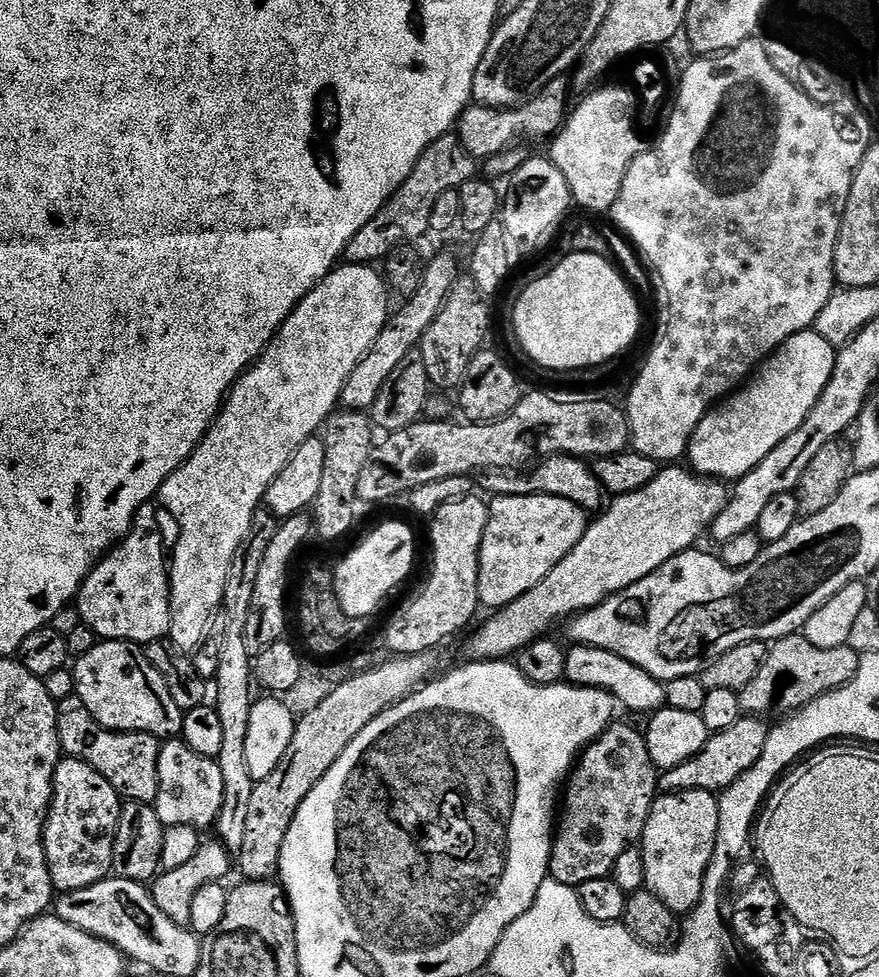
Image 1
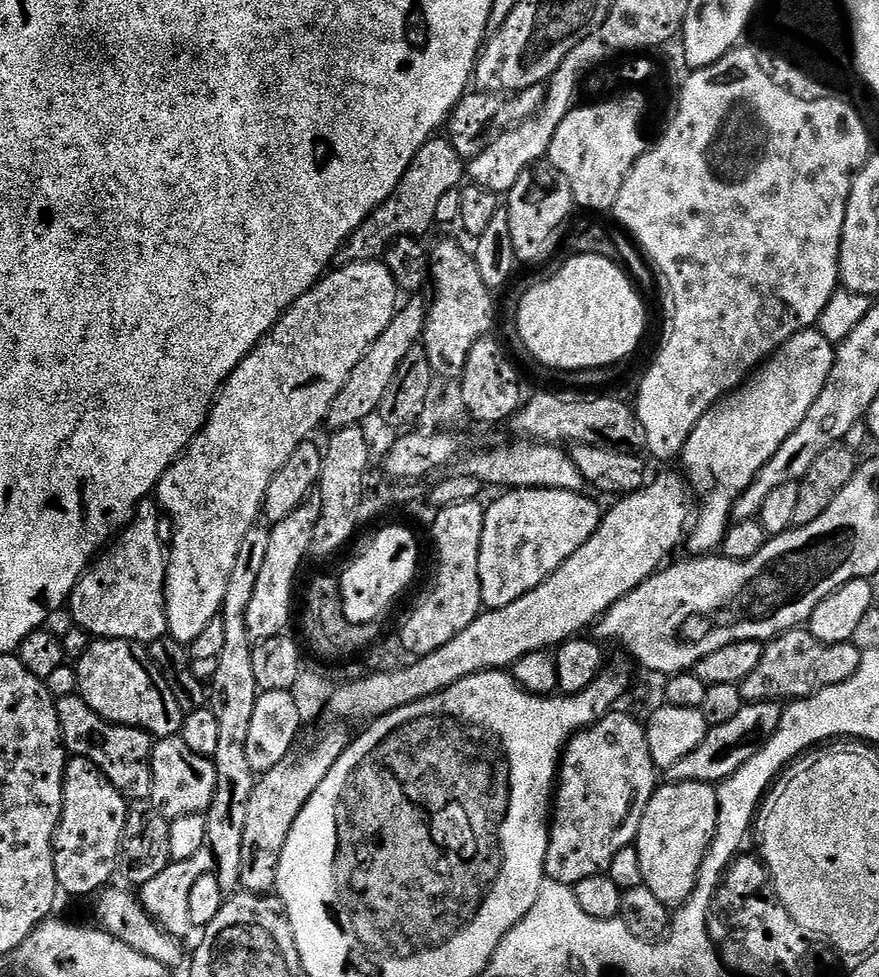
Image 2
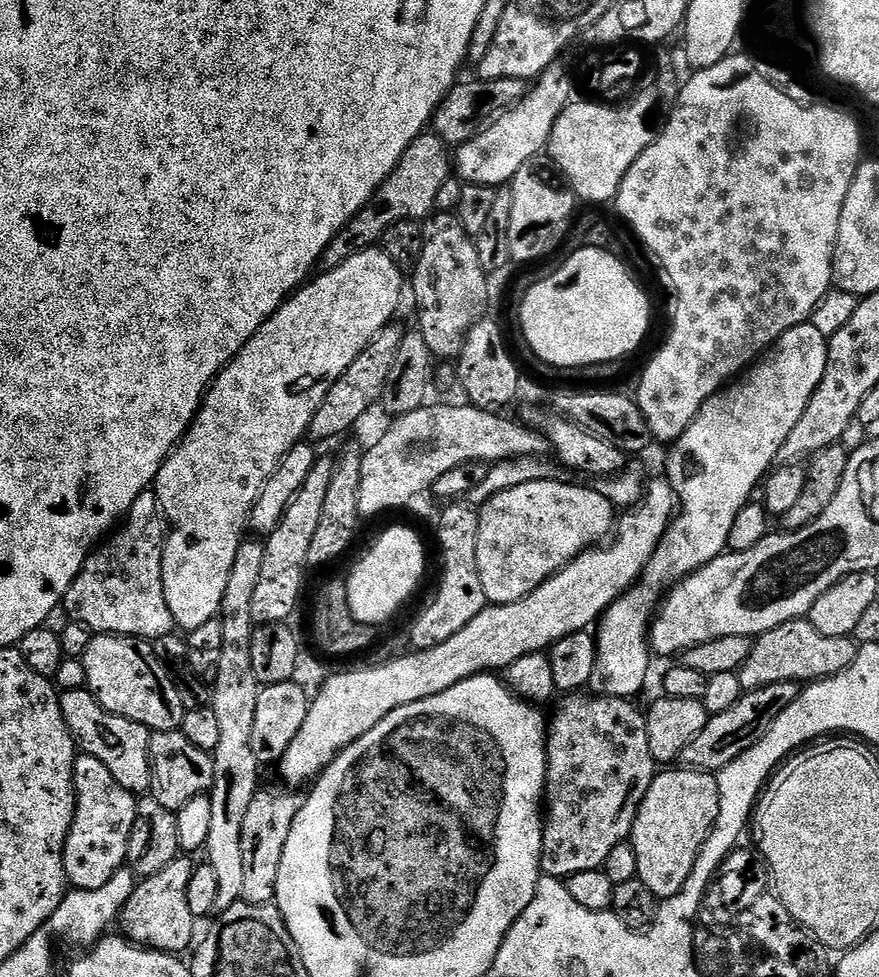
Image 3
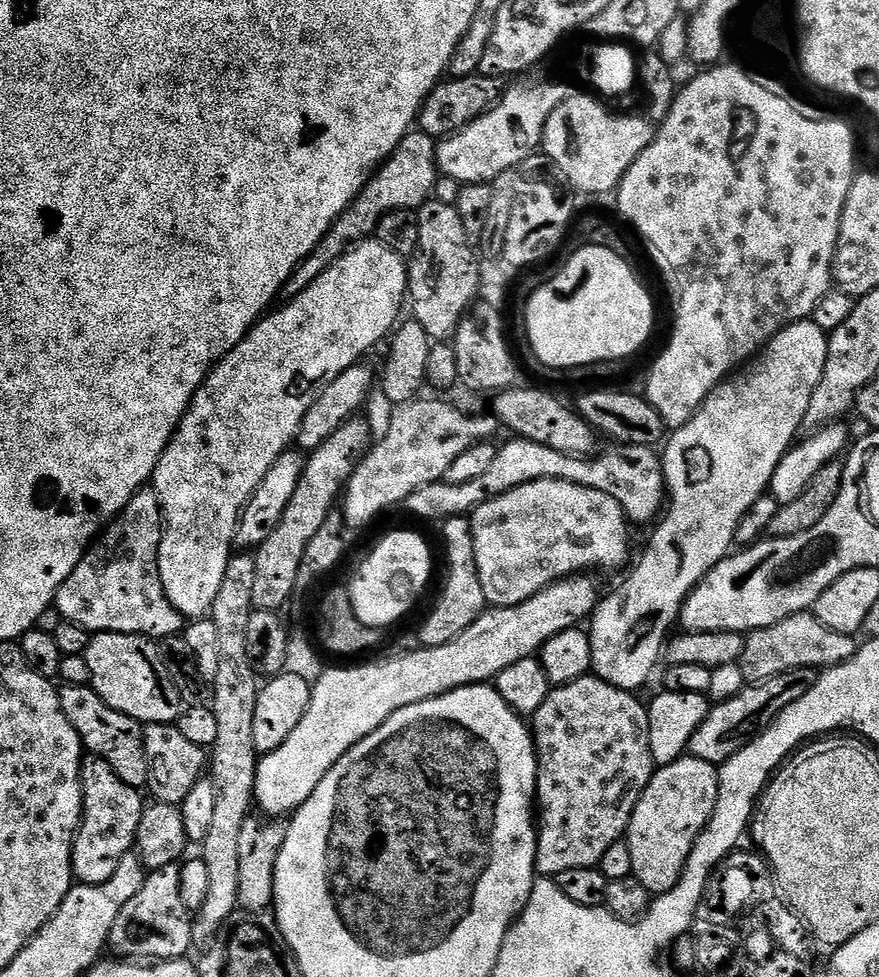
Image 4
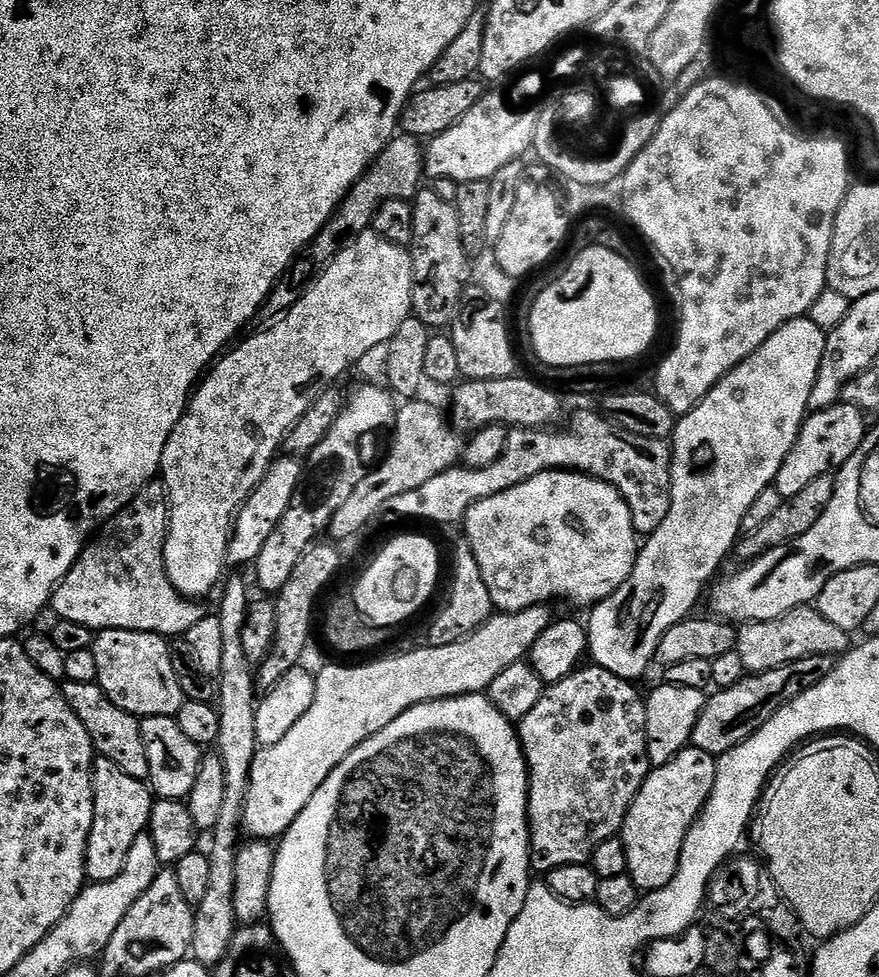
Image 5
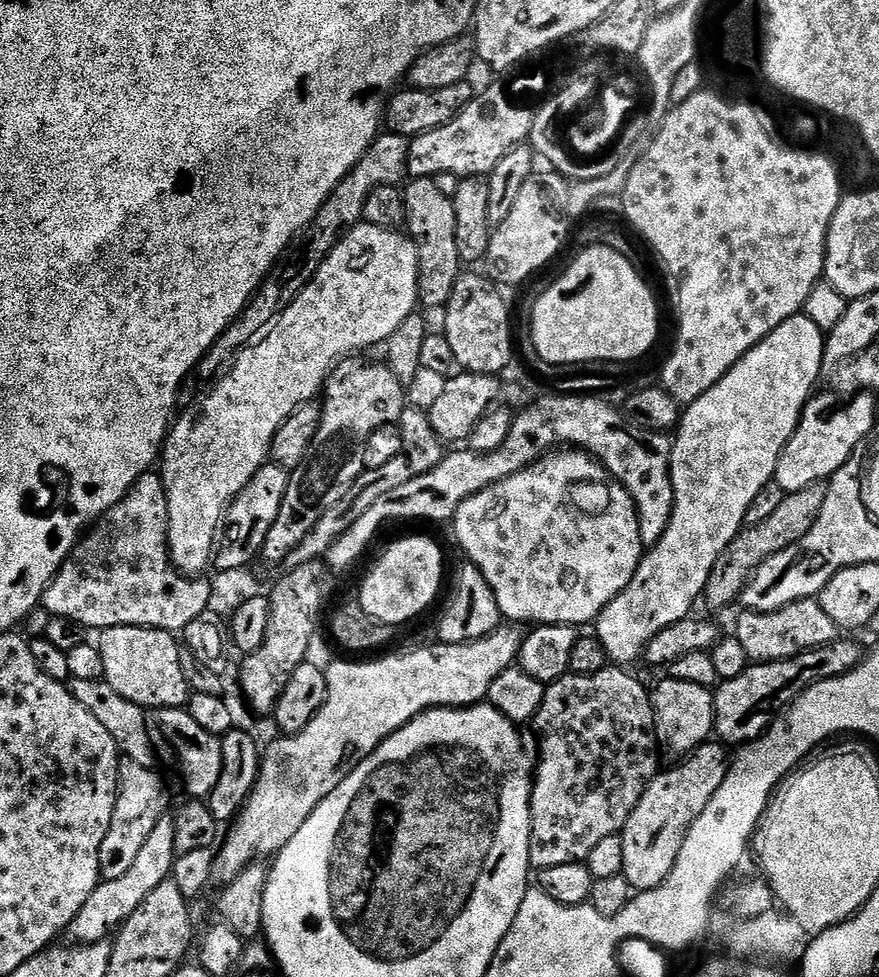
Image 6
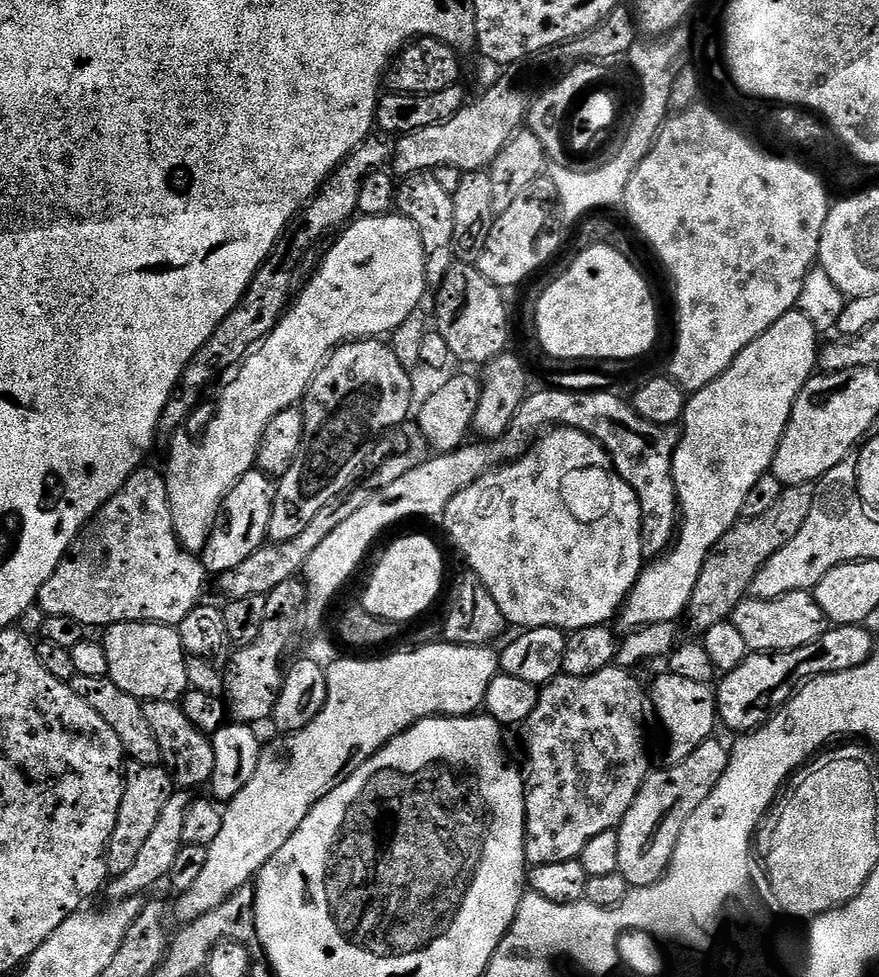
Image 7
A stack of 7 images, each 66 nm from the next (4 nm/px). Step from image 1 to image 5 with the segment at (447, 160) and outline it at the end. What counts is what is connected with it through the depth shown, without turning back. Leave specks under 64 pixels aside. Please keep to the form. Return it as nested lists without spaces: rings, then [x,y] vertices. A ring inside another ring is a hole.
[[[403,134],[392,137],[392,141],[384,147],[380,157],[361,176],[358,183],[344,195],[343,202],[336,207],[336,212],[328,219],[326,226],[322,226],[322,230],[312,241],[310,245],[312,260],[308,254],[301,255],[293,260],[291,268],[277,280],[276,285],[272,287],[272,293],[264,299],[263,315],[272,316],[268,318],[276,318],[289,312],[302,298],[302,294],[306,294],[308,285],[336,257],[336,253],[345,243],[344,235],[347,232],[356,234],[371,229],[374,214],[378,214],[378,206],[382,206],[384,200],[412,200],[415,197],[425,179],[424,149],[425,145],[417,137]]]

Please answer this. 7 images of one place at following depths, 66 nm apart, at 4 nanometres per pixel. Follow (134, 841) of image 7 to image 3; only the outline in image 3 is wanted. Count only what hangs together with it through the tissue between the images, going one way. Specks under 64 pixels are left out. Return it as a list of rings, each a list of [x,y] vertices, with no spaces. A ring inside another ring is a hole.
[[[77,755],[74,762],[74,786],[76,787],[76,809],[74,822],[70,826],[70,834],[64,843],[64,879],[72,888],[82,890],[98,890],[98,886],[106,886],[110,878],[119,868],[125,867],[130,846],[130,830],[134,830],[137,797],[126,786],[118,786],[114,774],[106,770],[98,758]]]

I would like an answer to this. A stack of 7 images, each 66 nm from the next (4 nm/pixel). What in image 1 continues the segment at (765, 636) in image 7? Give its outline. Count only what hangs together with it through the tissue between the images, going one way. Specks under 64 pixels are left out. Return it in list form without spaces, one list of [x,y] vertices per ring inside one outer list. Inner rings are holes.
[[[803,634],[784,636],[769,647],[766,662],[762,662],[762,670],[758,670],[750,686],[746,686],[739,692],[741,713],[764,718],[769,715],[767,712],[784,712],[780,714],[799,712],[800,709],[820,696],[826,695],[827,692],[846,686],[854,678],[854,674],[858,674],[860,657],[860,653],[855,652],[848,643],[834,646],[834,650],[822,650],[822,646],[814,646],[806,642]]]

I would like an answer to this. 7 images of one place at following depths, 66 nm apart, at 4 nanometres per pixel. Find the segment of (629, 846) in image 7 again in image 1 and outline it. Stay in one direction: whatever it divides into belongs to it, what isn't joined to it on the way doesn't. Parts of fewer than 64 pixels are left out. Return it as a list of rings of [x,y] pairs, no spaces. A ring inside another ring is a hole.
[[[706,790],[666,792],[657,795],[652,804],[644,835],[638,841],[646,862],[644,888],[678,914],[692,912],[702,898],[704,879],[716,849],[719,821],[720,801]]]

